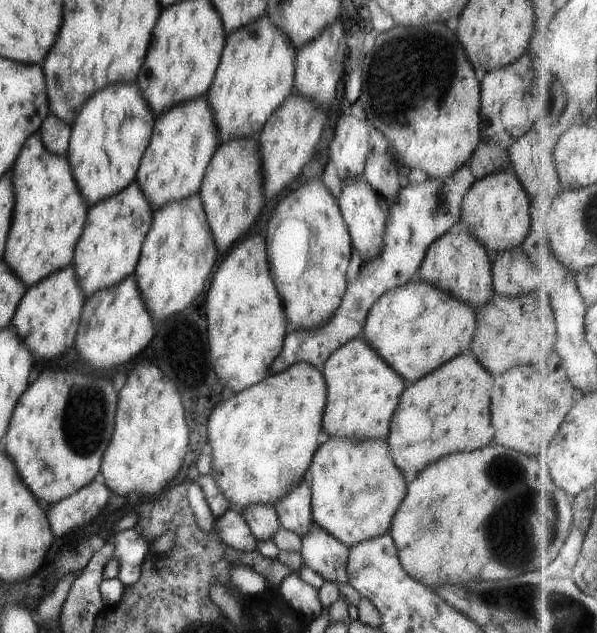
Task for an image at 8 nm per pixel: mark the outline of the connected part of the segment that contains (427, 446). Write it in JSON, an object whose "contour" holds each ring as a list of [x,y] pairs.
{"contour":[[[471,351],[453,357],[433,373],[409,385],[401,395],[386,439],[394,464],[405,473],[419,473],[443,455],[487,445],[493,439],[489,423],[489,397],[493,385],[493,377]]]}

